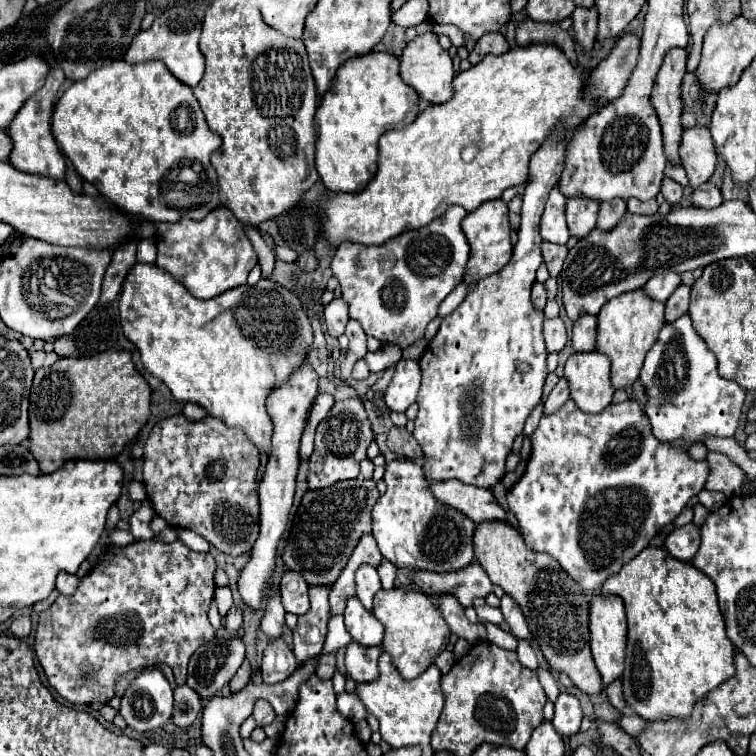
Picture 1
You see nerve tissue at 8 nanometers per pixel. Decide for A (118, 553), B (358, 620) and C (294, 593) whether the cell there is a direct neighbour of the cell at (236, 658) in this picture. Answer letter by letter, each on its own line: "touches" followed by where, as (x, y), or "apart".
A: touches (191, 656)
B: apart
C: apart

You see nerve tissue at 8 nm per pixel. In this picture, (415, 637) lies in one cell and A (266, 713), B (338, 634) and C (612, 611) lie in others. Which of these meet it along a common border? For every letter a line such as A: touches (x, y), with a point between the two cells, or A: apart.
A: apart
B: apart
C: apart

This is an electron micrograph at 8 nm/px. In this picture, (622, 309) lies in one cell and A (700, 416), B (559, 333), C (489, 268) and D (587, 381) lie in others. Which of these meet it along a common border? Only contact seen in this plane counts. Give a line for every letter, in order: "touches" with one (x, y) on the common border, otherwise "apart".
A: touches (649, 349)
B: apart
C: apart
D: touches (610, 366)

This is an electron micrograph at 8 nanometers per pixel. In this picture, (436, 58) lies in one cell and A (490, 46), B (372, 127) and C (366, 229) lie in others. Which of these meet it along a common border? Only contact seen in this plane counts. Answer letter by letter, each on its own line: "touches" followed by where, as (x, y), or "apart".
A: apart
B: touches (403, 79)
C: touches (452, 94)

